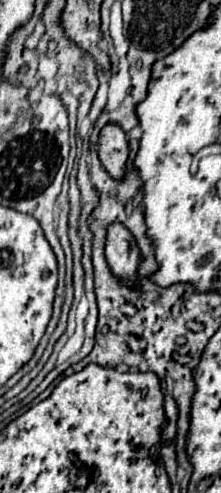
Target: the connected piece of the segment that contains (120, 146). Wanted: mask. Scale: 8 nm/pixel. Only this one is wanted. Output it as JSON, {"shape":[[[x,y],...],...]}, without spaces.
{"shape":[[[113,123],[105,125],[101,131],[99,157],[113,179],[121,181],[125,177],[125,163],[129,159],[129,143],[125,133]]]}

